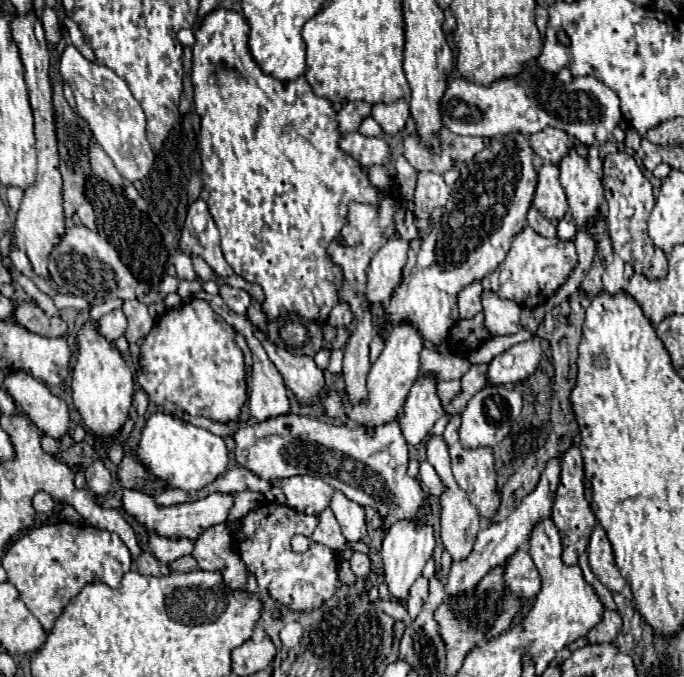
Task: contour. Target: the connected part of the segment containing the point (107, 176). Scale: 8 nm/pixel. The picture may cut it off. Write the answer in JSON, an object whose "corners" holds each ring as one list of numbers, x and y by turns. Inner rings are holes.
{"corners":[[92,144,92,148,90,148,90,164,92,164,94,176,98,176,100,180,108,182,114,188,124,186,124,180,122,180,120,172,116,170,114,162,108,158,108,154,104,154,104,150,98,144]]}

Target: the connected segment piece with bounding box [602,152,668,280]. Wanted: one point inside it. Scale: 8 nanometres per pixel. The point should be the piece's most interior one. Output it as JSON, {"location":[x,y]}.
{"location":[628,193]}

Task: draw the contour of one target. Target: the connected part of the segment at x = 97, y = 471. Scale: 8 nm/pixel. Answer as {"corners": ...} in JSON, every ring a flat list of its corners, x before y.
{"corners":[[98,460,92,466,88,466,84,470,86,474,86,484,88,488,96,494,96,496,106,496,110,492,110,484,112,484,112,476,108,472,108,468]]}

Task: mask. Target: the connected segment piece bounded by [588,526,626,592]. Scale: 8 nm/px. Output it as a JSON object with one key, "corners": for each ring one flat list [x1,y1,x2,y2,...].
{"corners":[[596,526,592,536,590,536,590,544,588,544,588,562,590,568,594,572,594,576,610,590,610,592,620,592,626,584,626,580,622,578,616,562,614,562,614,554,612,554,612,546,608,542,608,536,604,532,602,526]]}

